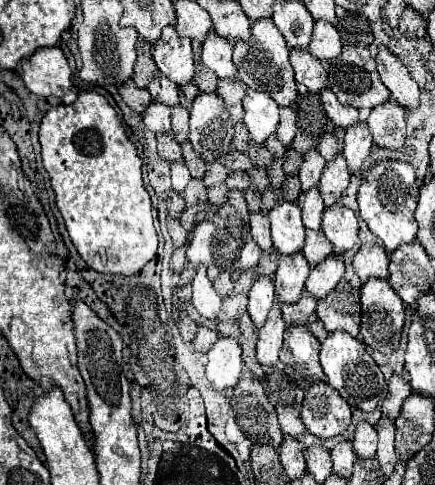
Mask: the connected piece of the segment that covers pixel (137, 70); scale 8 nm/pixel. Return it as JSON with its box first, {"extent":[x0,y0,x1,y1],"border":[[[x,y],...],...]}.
{"extent":[132,38,158,88],"border":[[[140,38],[138,44],[136,44],[136,54],[138,54],[138,60],[136,60],[136,66],[134,66],[132,80],[138,84],[138,88],[146,88],[148,82],[158,72],[154,58],[152,58],[152,46],[146,40]]]}

